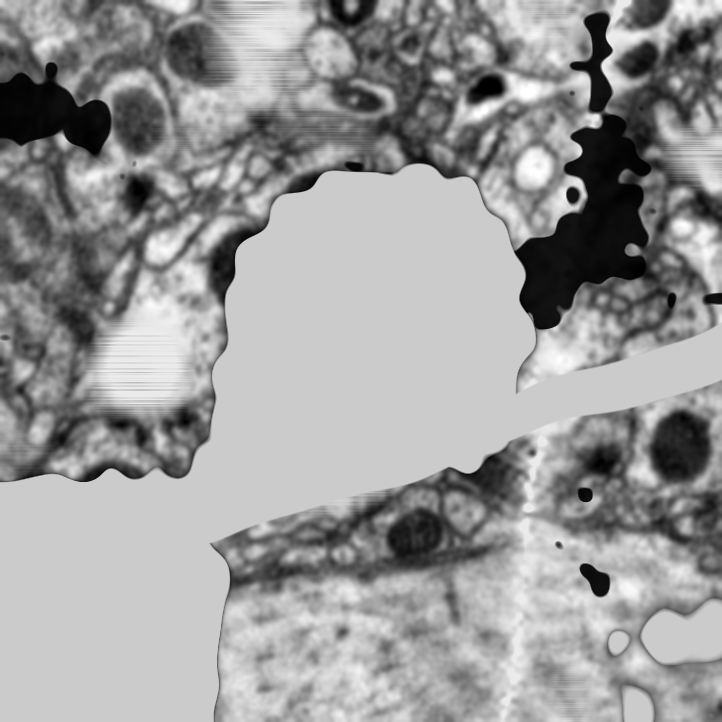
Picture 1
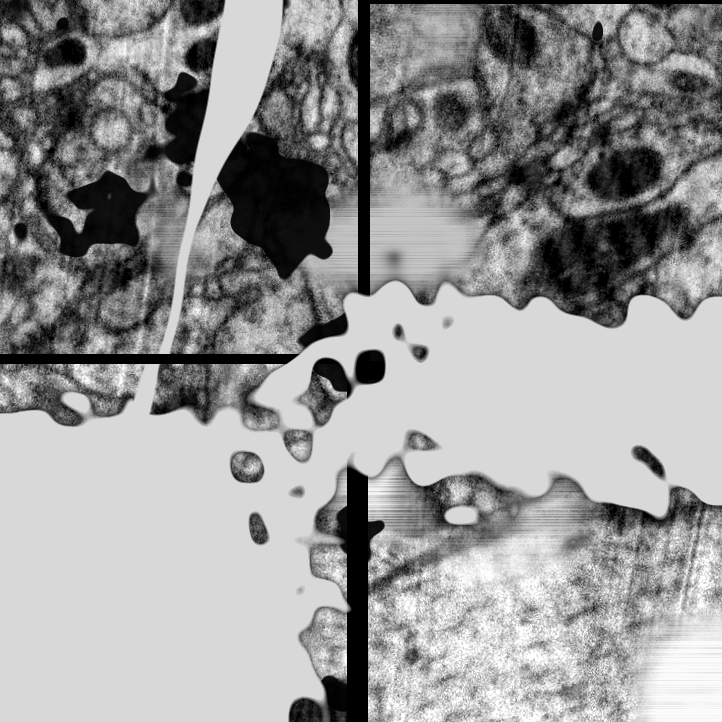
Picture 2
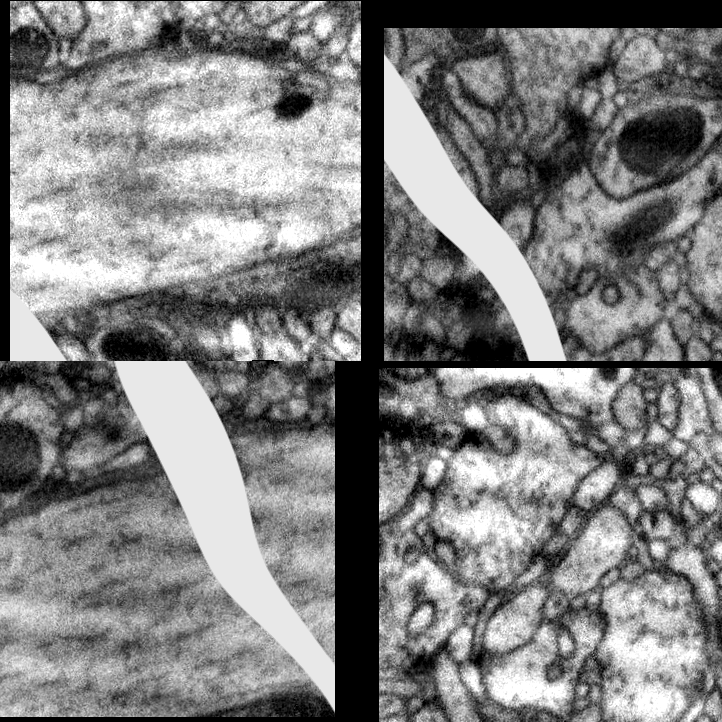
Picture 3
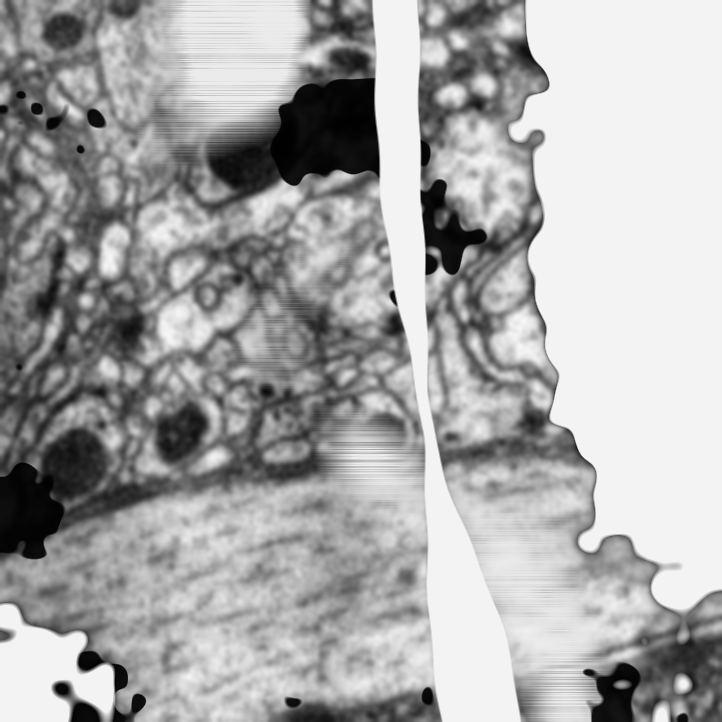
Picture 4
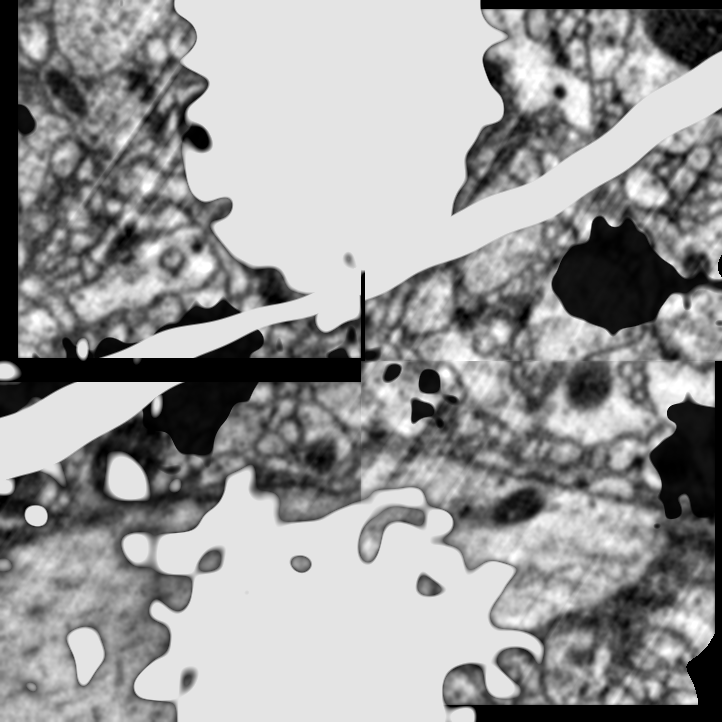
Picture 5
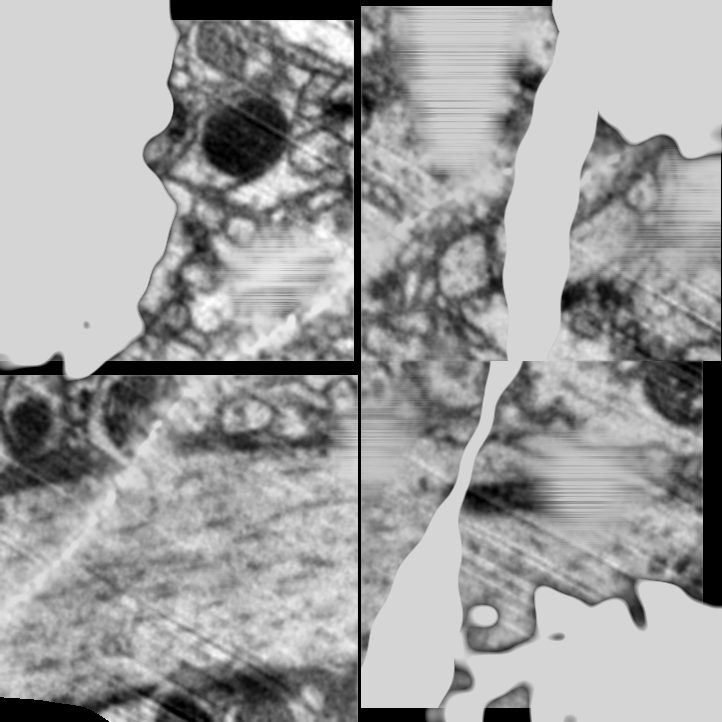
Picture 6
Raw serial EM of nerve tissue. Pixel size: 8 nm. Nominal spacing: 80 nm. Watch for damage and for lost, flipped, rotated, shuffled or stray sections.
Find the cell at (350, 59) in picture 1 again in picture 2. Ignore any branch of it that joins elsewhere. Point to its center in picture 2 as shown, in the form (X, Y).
(644, 39)

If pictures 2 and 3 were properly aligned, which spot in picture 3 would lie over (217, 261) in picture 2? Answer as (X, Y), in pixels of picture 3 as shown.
(598, 571)

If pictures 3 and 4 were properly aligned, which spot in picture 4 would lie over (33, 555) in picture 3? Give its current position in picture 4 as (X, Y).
(88, 564)

